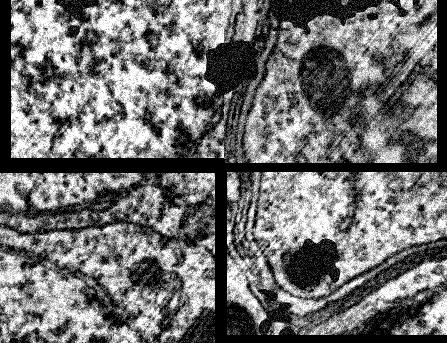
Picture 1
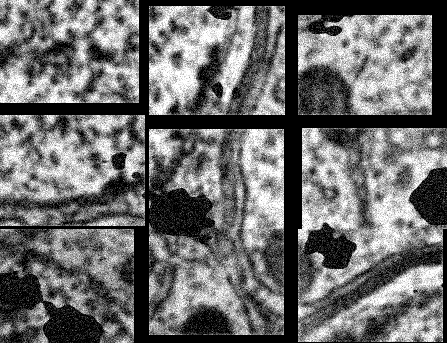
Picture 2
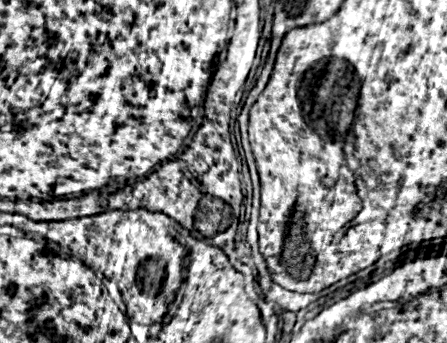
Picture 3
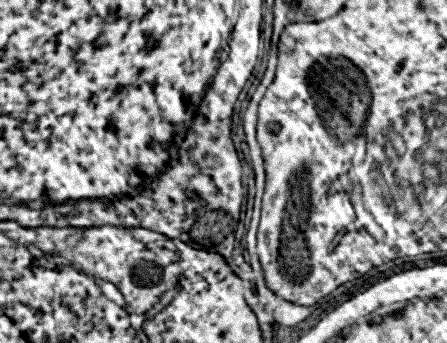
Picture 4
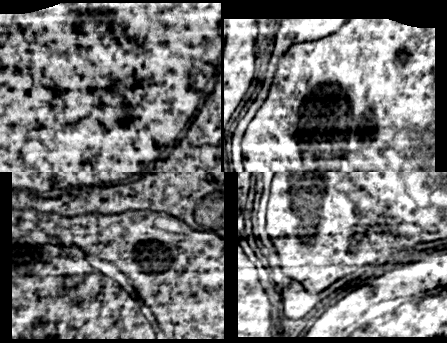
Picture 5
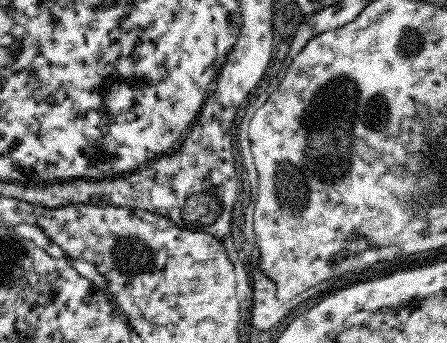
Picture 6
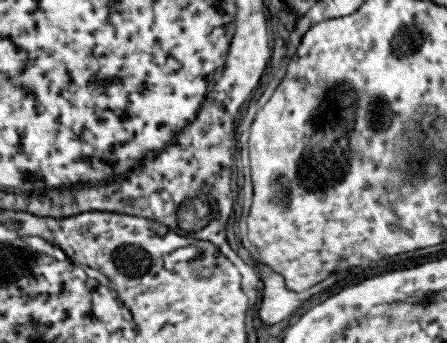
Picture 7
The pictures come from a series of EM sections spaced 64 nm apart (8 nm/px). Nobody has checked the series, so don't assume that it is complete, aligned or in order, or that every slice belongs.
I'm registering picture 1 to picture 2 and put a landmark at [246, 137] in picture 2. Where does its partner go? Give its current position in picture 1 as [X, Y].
[250, 113]

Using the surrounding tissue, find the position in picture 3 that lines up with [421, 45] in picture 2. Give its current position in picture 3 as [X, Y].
[435, 30]

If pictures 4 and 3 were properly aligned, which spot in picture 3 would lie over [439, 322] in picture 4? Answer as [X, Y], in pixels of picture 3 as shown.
[441, 317]

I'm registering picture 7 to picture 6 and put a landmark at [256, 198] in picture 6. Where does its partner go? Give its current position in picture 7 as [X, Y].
[248, 207]

